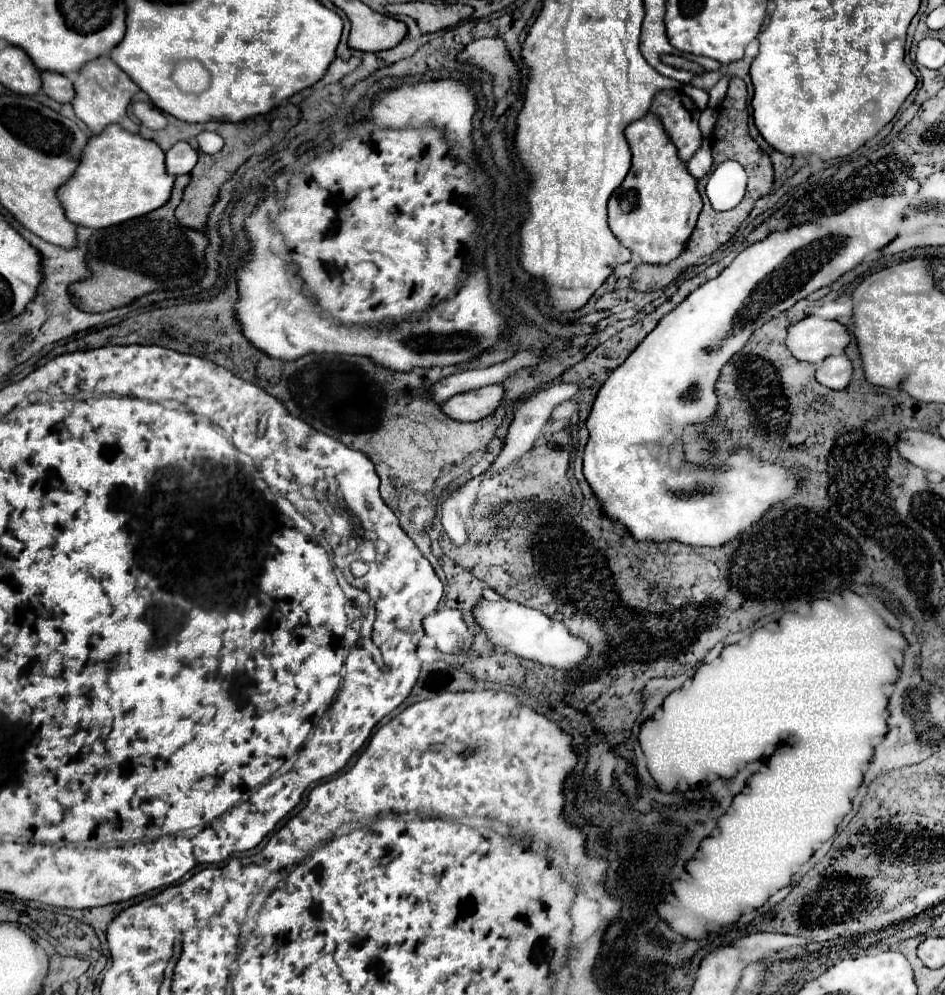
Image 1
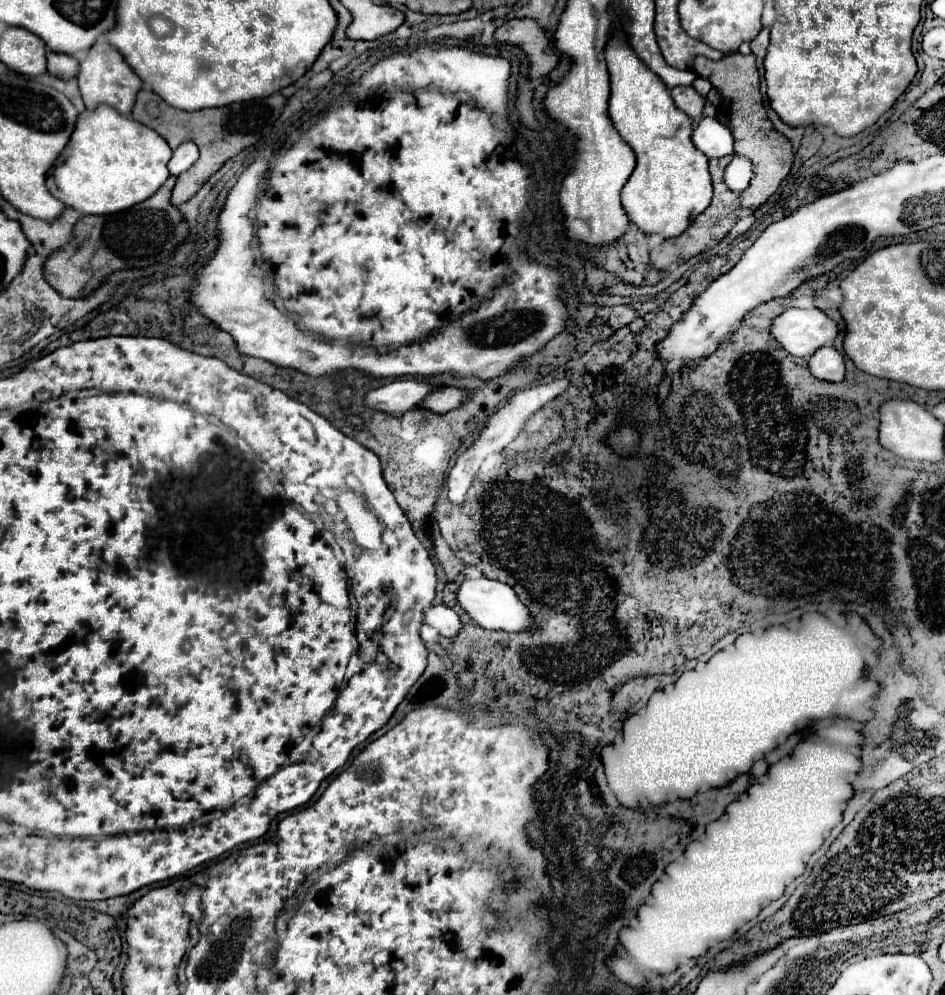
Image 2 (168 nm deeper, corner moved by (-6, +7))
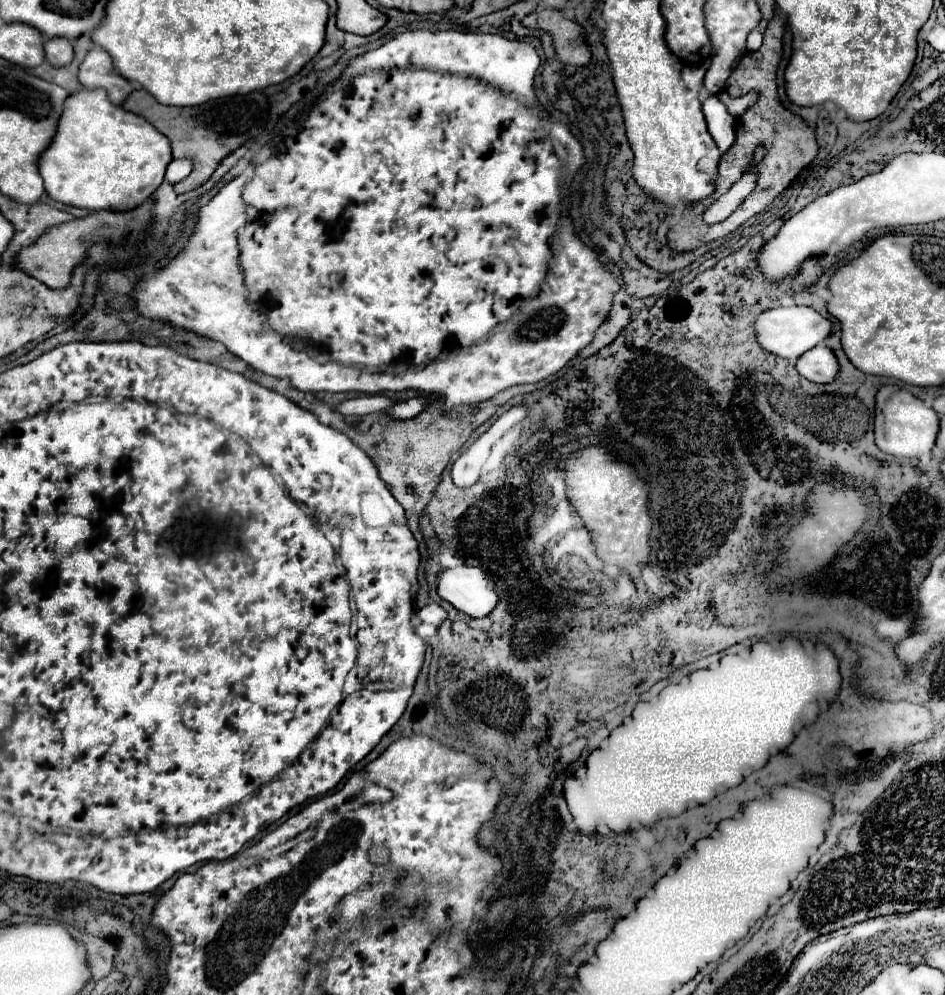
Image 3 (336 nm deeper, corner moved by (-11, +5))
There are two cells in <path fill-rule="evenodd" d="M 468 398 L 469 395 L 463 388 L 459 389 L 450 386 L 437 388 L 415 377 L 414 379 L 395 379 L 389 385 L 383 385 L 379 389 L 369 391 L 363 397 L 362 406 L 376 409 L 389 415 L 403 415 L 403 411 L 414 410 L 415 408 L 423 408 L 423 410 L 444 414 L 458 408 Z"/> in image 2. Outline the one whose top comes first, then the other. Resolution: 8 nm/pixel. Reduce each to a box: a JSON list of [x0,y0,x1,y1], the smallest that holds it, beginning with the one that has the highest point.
[[362,379,434,415],[418,386,469,414]]

